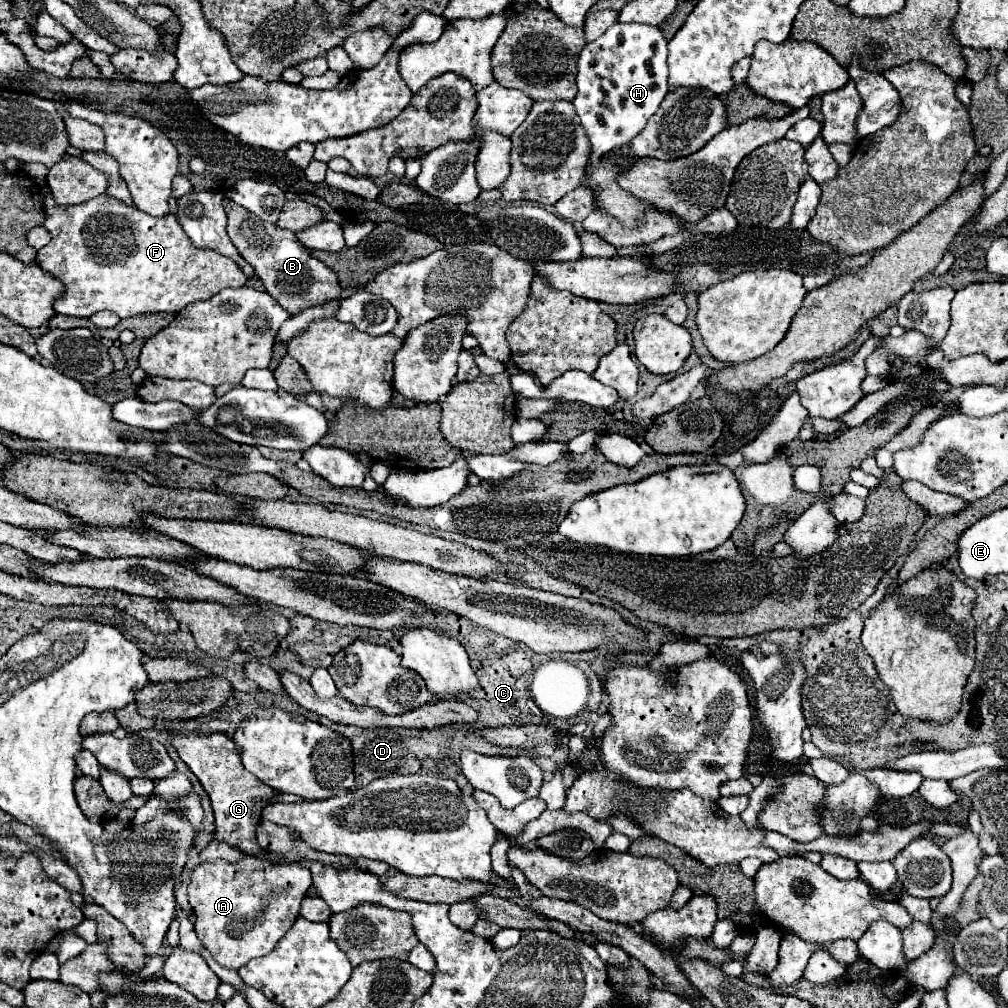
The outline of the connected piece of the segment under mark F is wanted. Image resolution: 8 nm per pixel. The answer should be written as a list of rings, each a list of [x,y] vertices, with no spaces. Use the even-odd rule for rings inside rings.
[[[42,190],[40,202],[44,208],[42,226],[52,234],[52,240],[38,250],[36,264],[66,286],[66,292],[54,304],[58,314],[78,318],[90,318],[100,310],[110,310],[120,318],[150,312],[174,314],[196,300],[212,298],[222,288],[240,288],[246,284],[244,274],[236,262],[232,262],[232,258],[226,258],[216,250],[196,248],[172,214],[164,218],[148,216],[142,210],[130,208],[108,194],[102,194],[84,204],[60,206],[54,202],[50,192]]]

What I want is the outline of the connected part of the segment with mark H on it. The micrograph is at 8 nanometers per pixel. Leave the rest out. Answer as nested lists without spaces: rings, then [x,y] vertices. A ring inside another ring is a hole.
[[[616,22],[600,38],[586,44],[578,58],[578,94],[574,110],[592,144],[589,160],[598,164],[606,152],[622,148],[642,132],[668,92],[668,48],[662,30],[644,24]]]

